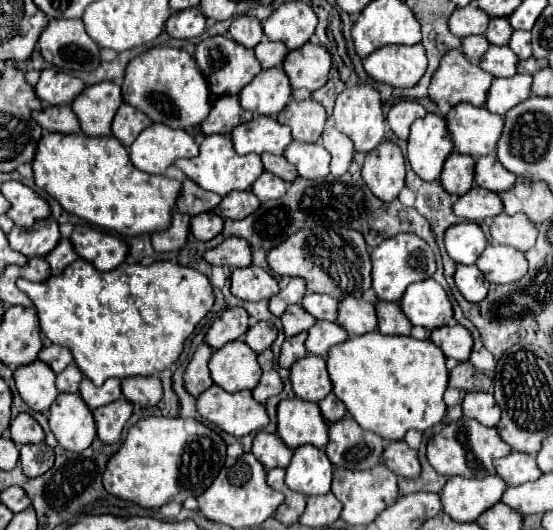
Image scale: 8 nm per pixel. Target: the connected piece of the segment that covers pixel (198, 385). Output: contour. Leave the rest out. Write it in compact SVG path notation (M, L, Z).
M201 344L195 350L195 354L193 354L193 358L191 358L191 362L189 362L189 366L187 366L185 374L183 374L185 390L195 398L213 384L209 368L207 368L211 354L213 354L213 350L207 344Z

